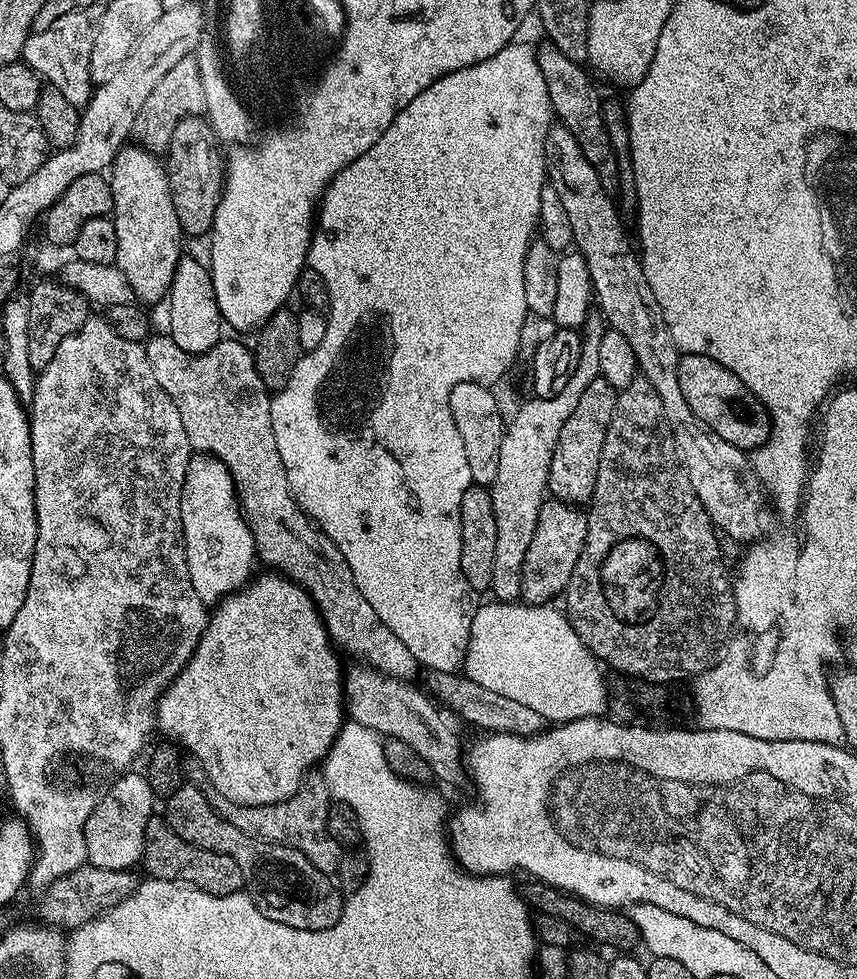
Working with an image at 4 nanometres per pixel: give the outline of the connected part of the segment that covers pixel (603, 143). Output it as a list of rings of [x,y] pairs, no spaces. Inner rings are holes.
[[[550,42],[545,43],[544,49],[541,47],[537,51],[536,57],[542,76],[546,78],[546,88],[550,94],[555,119],[564,124],[570,134],[574,134],[574,142],[578,142],[582,154],[586,154],[586,162],[590,162],[590,166],[598,170],[598,178],[602,178],[605,188],[615,189],[616,175],[619,174],[622,164],[617,160],[608,137],[604,125],[604,104],[592,85],[593,77],[589,69],[584,64],[575,64],[570,58],[566,58],[566,54],[562,54],[562,50],[558,50]]]

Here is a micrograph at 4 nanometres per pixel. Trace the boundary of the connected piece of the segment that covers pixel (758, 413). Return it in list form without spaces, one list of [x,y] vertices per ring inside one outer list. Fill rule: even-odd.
[[[693,352],[681,355],[678,362],[678,383],[682,385],[682,395],[692,413],[716,439],[730,442],[730,446],[755,450],[772,436],[772,417],[762,401],[734,373],[726,370],[724,364],[714,362],[714,358]]]

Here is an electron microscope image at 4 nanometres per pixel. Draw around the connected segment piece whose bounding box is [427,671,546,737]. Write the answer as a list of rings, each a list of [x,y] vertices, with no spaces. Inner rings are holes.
[[[429,671],[428,675],[428,688],[427,691],[430,693],[431,699],[435,701],[437,705],[443,706],[449,713],[457,712],[458,715],[461,716],[462,719],[465,720],[468,724],[474,724],[478,728],[484,728],[480,730],[485,730],[487,733],[489,732],[509,732],[510,734],[514,734],[517,736],[537,736],[539,732],[545,731],[546,721],[544,719],[544,713],[539,712],[538,710],[530,710],[530,706],[526,706],[523,702],[523,699],[517,698],[515,696],[503,696],[502,694],[494,694],[494,690],[492,688],[487,688],[486,686],[478,686],[478,682],[474,682],[470,677],[461,674],[460,672],[433,672]]]

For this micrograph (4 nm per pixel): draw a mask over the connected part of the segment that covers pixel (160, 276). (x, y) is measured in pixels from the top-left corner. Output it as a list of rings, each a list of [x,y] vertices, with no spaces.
[[[139,146],[121,148],[110,169],[112,186],[112,211],[110,218],[118,234],[118,254],[115,265],[122,270],[124,280],[130,286],[133,297],[141,305],[156,304],[165,299],[172,285],[174,270],[178,266],[182,249],[182,233],[178,222],[178,210],[174,210],[174,198],[170,194],[170,182],[161,157],[154,152],[147,152]]]

